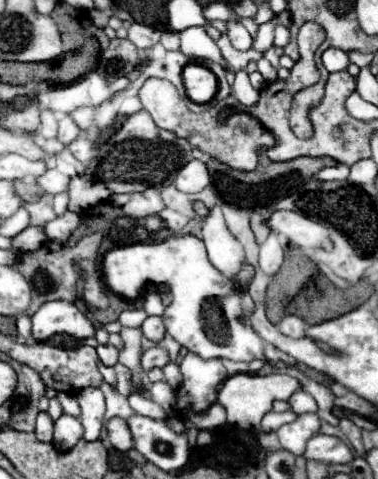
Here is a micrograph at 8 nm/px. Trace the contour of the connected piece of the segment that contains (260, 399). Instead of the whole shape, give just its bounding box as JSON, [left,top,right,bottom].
[217,373,299,431]

